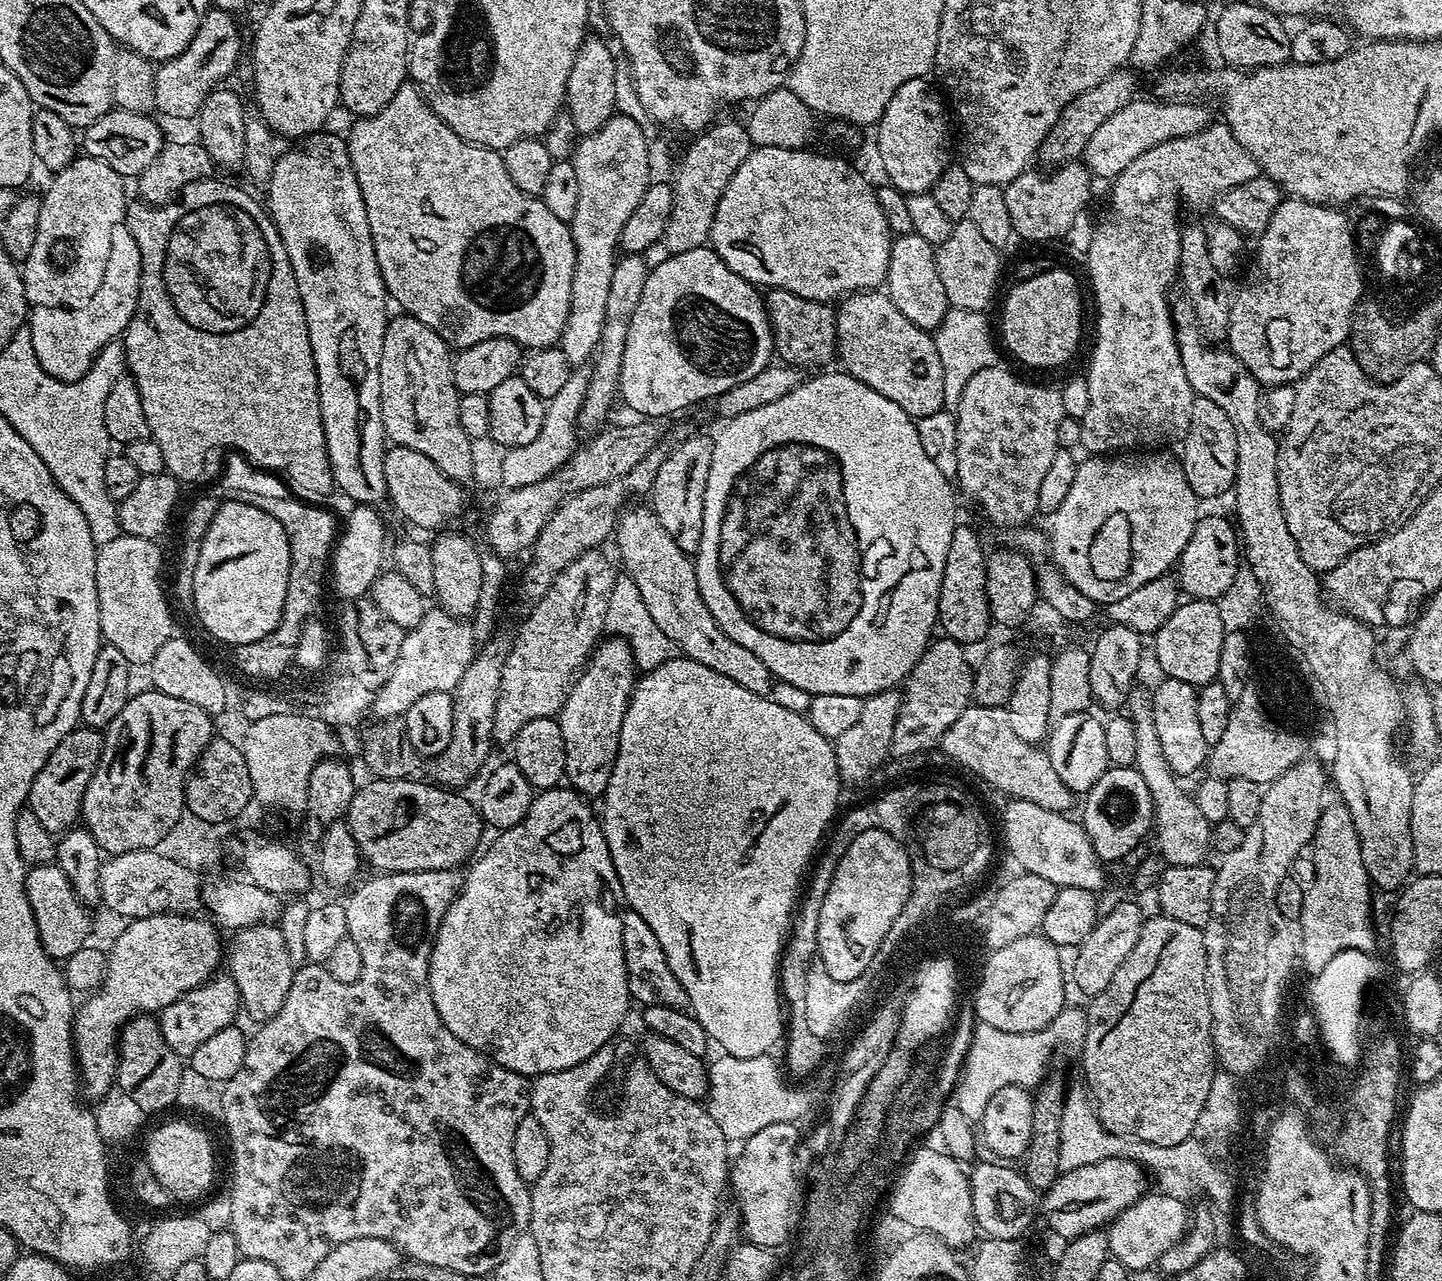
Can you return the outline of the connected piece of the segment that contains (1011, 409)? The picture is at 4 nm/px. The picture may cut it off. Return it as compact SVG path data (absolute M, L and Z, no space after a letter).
M995 366L984 370L979 370L969 382L967 382L964 391L962 391L961 401L954 411L957 424L957 446L955 454L957 456L957 476L955 483L959 491L969 496L972 500L980 503L980 508L997 524L998 527L1008 527L1008 530L1015 529L1017 526L1024 526L1029 523L1031 516L1037 515L1038 489L1042 486L1042 478L1046 474L1050 461L1054 459L1054 454L1058 451L1058 422L1062 422L1065 416L1062 410L1062 398L1060 397L1060 388L1043 388L1040 384L1031 384L1028 380L1019 380L1012 372L1007 372L1003 366Z

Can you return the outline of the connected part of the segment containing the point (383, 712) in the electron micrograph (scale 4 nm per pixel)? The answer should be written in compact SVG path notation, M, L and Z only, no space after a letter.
M439 606L429 607L422 622L405 631L402 650L398 652L398 662L394 664L390 678L381 688L375 689L371 715L380 720L400 718L426 694L455 692L458 682L462 682L462 674L466 674L466 666L470 666L478 651L478 639L469 624Z

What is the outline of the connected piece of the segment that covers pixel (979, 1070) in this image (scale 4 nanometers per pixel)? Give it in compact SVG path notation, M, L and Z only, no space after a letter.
M1066 1006L1042 1030L1027 1032L1026 1034L1014 1034L1006 1030L998 1030L998 1026L977 1023L973 1030L973 1044L971 1055L967 1059L967 1067L972 1067L972 1108L973 1113L983 1112L986 1102L1002 1086L1017 1084L1023 1088L1032 1090L1044 1079L1044 1069L1048 1064L1048 1055L1055 1048L1079 1049L1084 1043L1088 1018L1083 1007L1072 1008Z

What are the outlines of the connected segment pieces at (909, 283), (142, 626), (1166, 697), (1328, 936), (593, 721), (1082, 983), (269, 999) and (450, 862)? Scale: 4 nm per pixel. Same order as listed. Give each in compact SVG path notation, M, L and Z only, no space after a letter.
M916 232L893 239L886 294L894 302L894 306L898 306L898 310L902 310L902 314L906 314L906 318L910 318L910 322L914 322L914 326L918 326L923 332L935 333L947 316L950 305L942 286L942 278L938 278L935 247Z
M121 534L114 542L99 545L96 550L100 635L114 650L120 651L129 664L151 664L154 654L174 636L172 612L160 581L160 571L164 568L160 546L154 540Z
M1165 678L1157 688L1151 689L1150 707L1154 718L1154 730L1158 732L1158 743L1162 746L1162 758L1166 758L1166 766L1177 777L1185 778L1191 772L1205 767L1210 746L1206 738L1202 738L1202 729L1198 723L1198 702L1195 684L1178 682L1178 678Z
M1343 802L1329 803L1320 815L1312 836L1310 853L1316 867L1316 881L1308 884L1298 919L1298 960L1308 974L1315 974L1340 951L1371 953L1376 944L1372 929L1372 892L1374 885L1362 862L1360 839L1354 830L1354 818Z
M604 638L588 657L582 671L569 687L558 719L566 742L564 775L572 791L585 798L603 797L618 758L618 738L622 718L626 718L628 700L636 689L638 669L632 648L619 638Z
M1126 898L1110 914L1097 919L1094 930L1086 934L1084 941L1075 949L1072 964L1070 960L1070 980L1076 983L1076 988L1085 998L1091 998L1102 994L1106 986L1110 986L1110 981L1114 978L1114 973L1118 971L1118 966L1126 962L1130 950L1134 950L1134 942L1138 942L1138 934L1142 934L1142 926L1146 919L1146 912L1143 912L1132 898Z
M253 924L239 929L233 936L235 938L230 952L229 975L238 986L243 1013L247 1013L254 1024L264 1023L281 1010L286 995L290 992L290 983L293 982L296 966L290 960L290 954L286 949L286 940L277 925Z
M372 778L369 779L370 782L365 786L365 788L364 785L357 787L354 798L348 807L346 823L348 825L348 829L354 834L354 842L358 846L358 850L360 851L360 855L365 865L373 864L373 866L376 867L376 870L379 870L384 874L389 872L425 872L426 870L446 870L447 868L456 870L461 867L459 864L462 863L464 859L467 861L469 857L473 855L471 852L474 851L476 847L478 847L477 849L481 847L480 835L482 835L483 832L486 832L486 825L484 821L480 819L479 807L472 804L470 801L467 801L464 795L459 791L443 787L435 782L429 782L427 779L425 779L426 781L420 779L421 778L413 778L410 780L378 780Z

